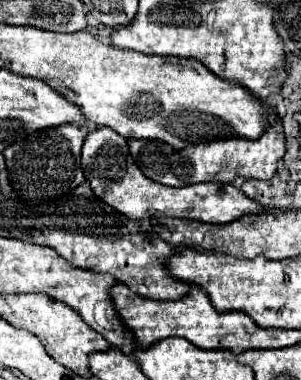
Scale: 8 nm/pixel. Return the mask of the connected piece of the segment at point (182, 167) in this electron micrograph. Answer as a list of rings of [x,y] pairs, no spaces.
[[[280,122],[270,126],[264,136],[258,140],[218,140],[210,144],[196,144],[186,146],[182,150],[174,150],[166,146],[164,142],[154,140],[128,139],[128,148],[142,170],[144,176],[148,176],[154,182],[166,184],[166,186],[188,186],[196,182],[234,182],[236,178],[256,178],[256,180],[270,180],[276,172],[276,162],[284,156],[284,134]]]

